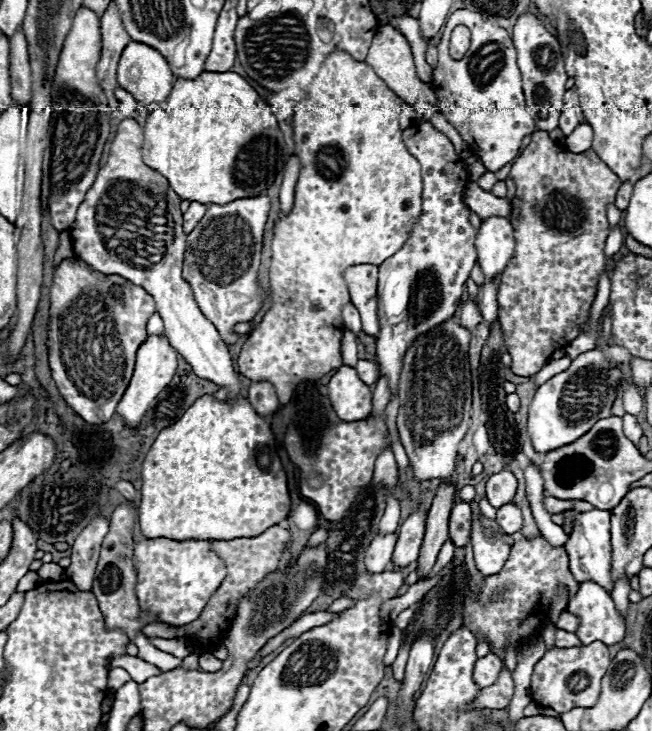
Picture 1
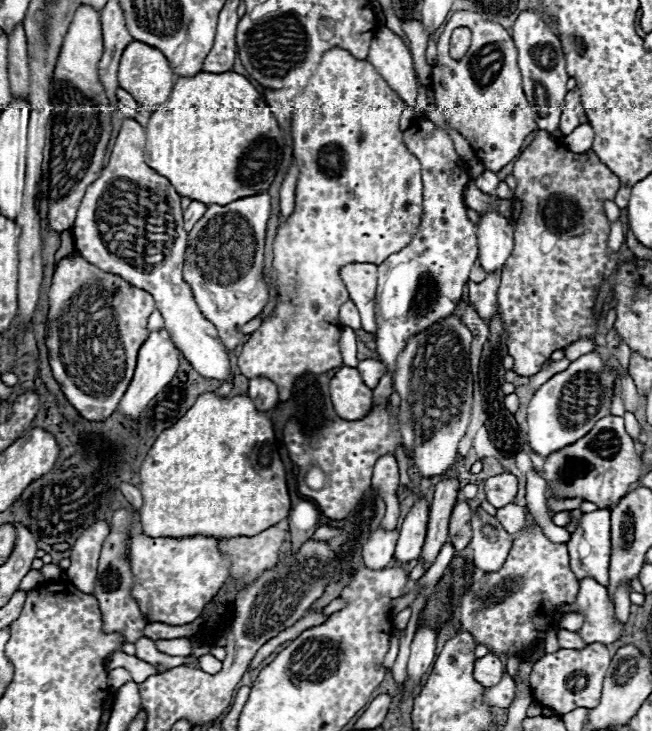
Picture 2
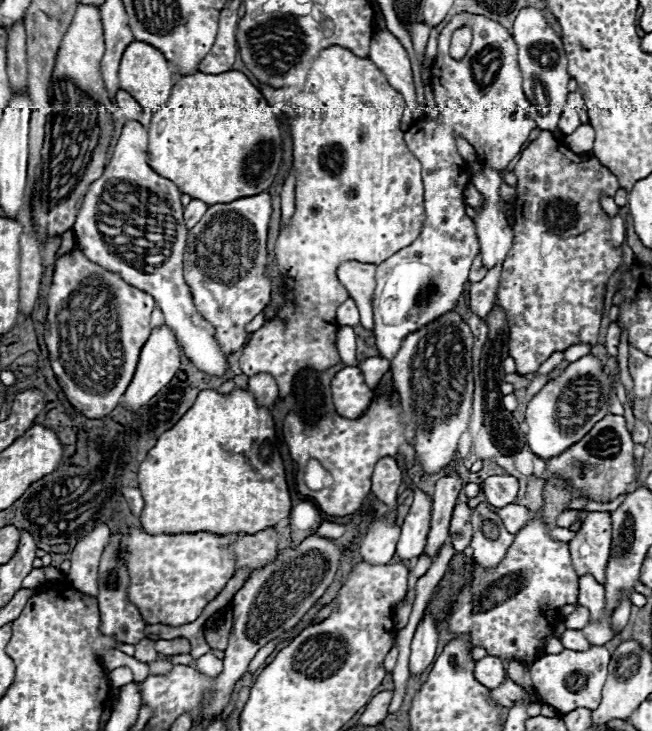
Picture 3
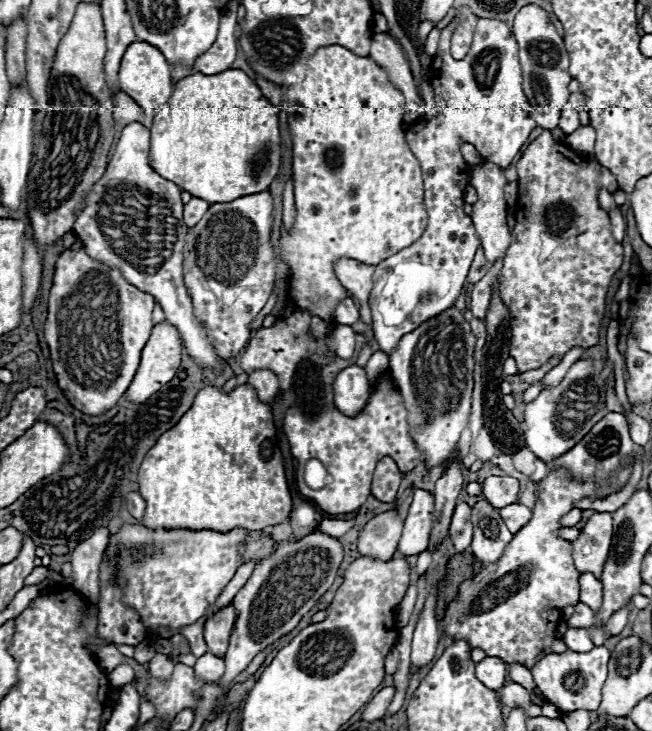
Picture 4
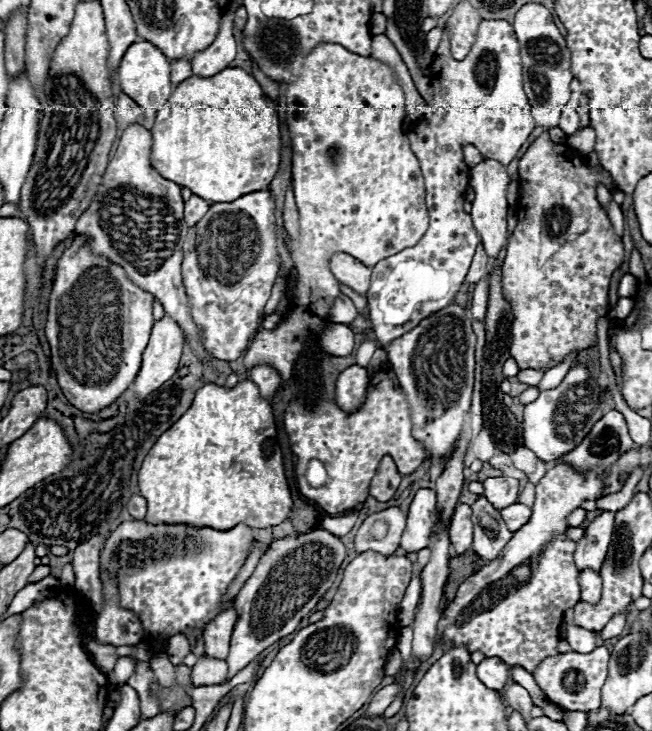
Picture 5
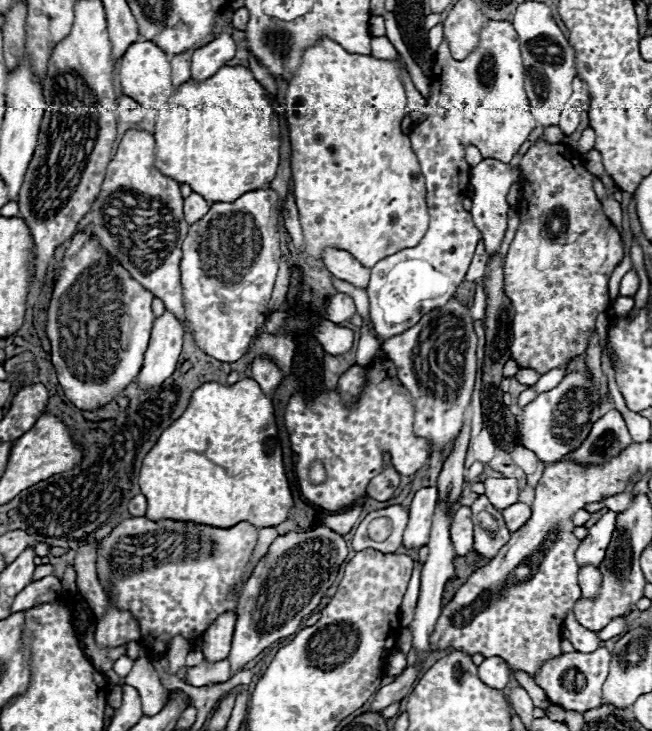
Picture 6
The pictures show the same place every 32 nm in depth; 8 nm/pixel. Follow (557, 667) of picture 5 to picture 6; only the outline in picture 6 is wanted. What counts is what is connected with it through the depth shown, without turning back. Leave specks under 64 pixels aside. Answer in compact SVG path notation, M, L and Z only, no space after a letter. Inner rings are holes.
M604 646L588 654L570 652L548 660L538 672L536 682L546 692L552 704L562 706L564 710L570 710L570 712L584 712L584 710L598 708L602 704L602 684L608 676L608 666L610 666L610 652Z

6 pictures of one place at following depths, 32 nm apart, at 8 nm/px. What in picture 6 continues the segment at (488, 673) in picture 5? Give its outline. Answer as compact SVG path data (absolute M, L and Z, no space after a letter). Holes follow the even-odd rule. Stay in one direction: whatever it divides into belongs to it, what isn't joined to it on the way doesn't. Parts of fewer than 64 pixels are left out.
M492 656L492 658L484 658L484 662L478 666L478 676L480 680L490 686L490 688L496 688L496 690L502 690L506 688L506 684L510 682L510 666L498 658L498 656Z

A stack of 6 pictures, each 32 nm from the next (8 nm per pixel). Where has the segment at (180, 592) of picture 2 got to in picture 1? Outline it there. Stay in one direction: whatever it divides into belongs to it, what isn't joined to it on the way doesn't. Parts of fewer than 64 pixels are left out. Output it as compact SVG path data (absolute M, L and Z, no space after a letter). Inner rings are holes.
M138 538L134 542L134 594L140 610L152 612L152 616L170 626L182 626L196 620L226 576L226 564L216 556L216 552L212 552L212 542L214 540Z

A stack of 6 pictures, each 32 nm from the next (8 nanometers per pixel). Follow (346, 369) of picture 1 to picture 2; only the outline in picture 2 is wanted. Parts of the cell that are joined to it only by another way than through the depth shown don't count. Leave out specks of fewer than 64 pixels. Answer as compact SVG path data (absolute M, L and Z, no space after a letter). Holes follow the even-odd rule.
M342 366L336 376L330 380L330 394L332 394L332 404L334 404L334 410L340 418L344 420L360 420L364 418L370 408L372 408L372 390L364 384L360 372L356 368L350 368L350 366Z

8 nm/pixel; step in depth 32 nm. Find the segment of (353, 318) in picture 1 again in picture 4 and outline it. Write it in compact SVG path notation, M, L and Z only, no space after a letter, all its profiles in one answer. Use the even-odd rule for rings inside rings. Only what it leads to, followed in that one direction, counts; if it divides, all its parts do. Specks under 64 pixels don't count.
M344 298L340 300L340 304L334 308L334 322L336 324L346 324L346 326L352 326L356 320L358 320L358 308L354 306L352 298Z

